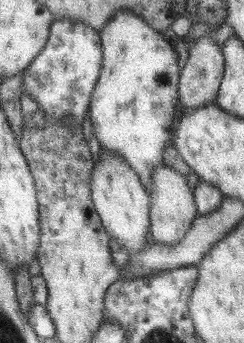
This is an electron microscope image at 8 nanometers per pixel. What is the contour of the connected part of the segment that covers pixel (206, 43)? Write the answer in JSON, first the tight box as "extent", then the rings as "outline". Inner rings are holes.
{"extent":[179,31,225,111],"outline":[[[214,31],[196,39],[196,46],[179,77],[180,111],[208,106],[217,99],[225,71],[222,43],[214,40]]]}

